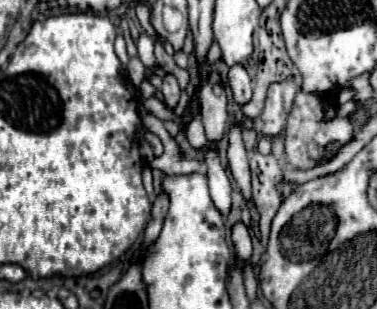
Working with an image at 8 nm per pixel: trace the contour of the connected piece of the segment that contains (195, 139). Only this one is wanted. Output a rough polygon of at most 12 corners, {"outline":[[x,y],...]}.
{"outline":[[199,105],[186,134],[194,150],[204,150],[208,140],[204,136]]}

